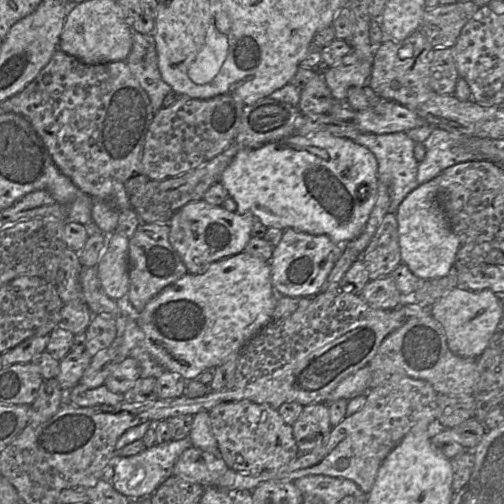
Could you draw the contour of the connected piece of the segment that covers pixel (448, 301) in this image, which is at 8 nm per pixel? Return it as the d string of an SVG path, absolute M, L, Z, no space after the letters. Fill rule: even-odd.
M457 286L432 305L431 315L441 324L448 348L455 355L479 359L493 335L502 326L502 300L489 289L471 291Z

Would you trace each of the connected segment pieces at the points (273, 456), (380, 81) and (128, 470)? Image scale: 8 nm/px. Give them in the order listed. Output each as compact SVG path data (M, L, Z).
M249 400L223 402L213 407L209 416L219 455L228 468L237 472L258 474L277 469L299 454L292 426L284 421L277 409L268 404Z
M419 30L403 41L385 39L375 48L375 56L368 86L382 99L416 109L432 96L429 86L429 52L432 46Z
M188 435L181 440L171 439L169 442L155 444L133 456L114 455L110 460L110 465L114 468L111 483L119 493L131 499L148 499L159 485L173 475L173 469L177 459L186 449L192 446L191 439Z

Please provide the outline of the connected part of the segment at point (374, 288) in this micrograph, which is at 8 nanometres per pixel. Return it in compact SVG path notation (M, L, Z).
M391 274L370 280L359 295L374 309L393 310L401 305L401 292Z

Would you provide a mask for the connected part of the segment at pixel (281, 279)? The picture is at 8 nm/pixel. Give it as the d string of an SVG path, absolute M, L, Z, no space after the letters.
M292 228L285 229L270 260L271 280L278 295L313 297L323 289L328 275L340 258L345 244L339 245L328 235L313 235Z

